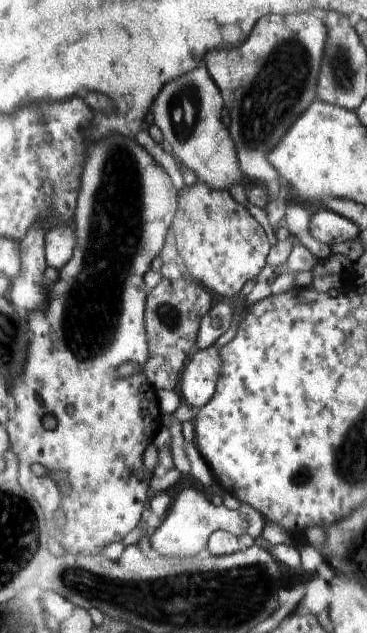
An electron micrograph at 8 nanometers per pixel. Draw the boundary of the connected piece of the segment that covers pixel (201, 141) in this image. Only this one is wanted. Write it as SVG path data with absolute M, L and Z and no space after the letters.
M202 63L196 67L196 71L188 71L184 79L168 83L168 91L160 95L154 111L154 119L162 131L165 148L172 156L178 157L185 167L192 169L192 173L196 173L197 181L204 181L208 187L215 187L218 191L240 185L244 177L229 129L220 119L224 107L222 94L212 81L206 65Z

